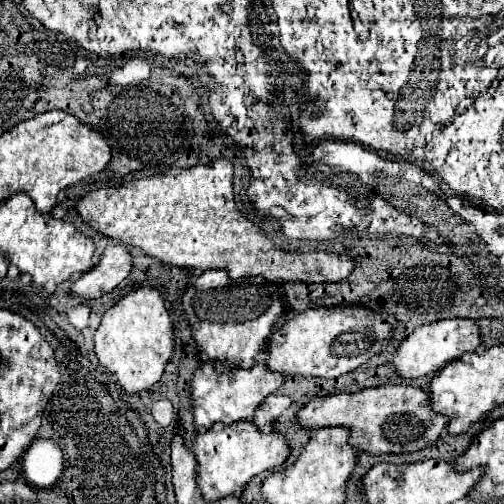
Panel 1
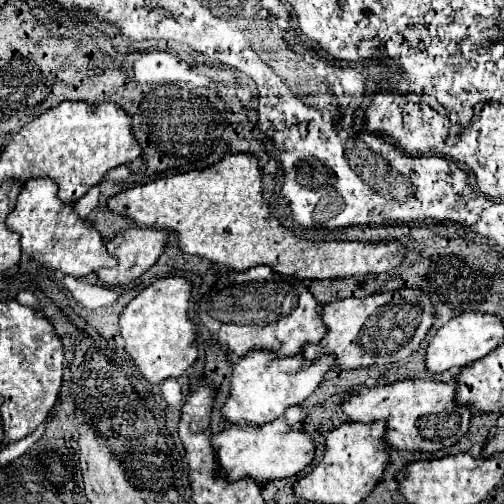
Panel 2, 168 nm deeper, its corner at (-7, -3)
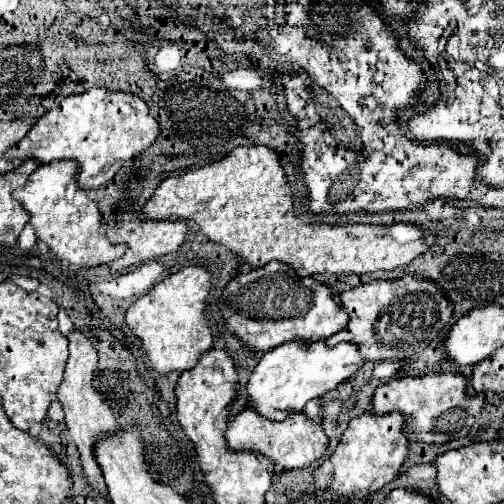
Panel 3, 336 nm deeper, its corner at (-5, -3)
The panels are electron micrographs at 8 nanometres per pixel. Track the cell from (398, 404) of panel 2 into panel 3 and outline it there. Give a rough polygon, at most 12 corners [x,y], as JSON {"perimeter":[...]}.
{"perimeter":[[462,374],[404,376],[372,410],[402,412],[408,442],[464,438],[484,394]]}

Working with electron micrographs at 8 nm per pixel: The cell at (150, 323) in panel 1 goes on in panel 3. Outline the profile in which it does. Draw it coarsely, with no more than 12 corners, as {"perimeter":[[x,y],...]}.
{"perimeter":[[206,268],[164,278],[126,310],[160,374],[212,348]]}

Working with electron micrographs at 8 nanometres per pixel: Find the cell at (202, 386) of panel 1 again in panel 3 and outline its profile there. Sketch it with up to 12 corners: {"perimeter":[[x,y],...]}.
{"perimeter":[[348,342],[280,344],[246,386],[268,420],[302,412],[354,376]]}

